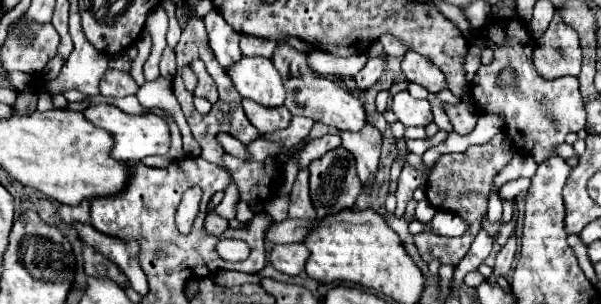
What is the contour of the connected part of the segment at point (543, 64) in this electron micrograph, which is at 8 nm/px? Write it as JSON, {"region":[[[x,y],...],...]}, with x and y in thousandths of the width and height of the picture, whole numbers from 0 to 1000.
{"region":[[[922,53],[908,112],[892,138],[887,207],[895,243],[908,263],[935,250],[962,250],[968,211],[968,171],[962,112]]]}

